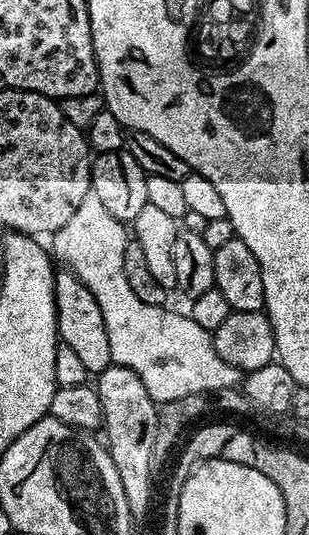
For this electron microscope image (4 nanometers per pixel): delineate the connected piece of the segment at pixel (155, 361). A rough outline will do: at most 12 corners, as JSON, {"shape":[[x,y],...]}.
{"shape":[[82,197],[51,236],[94,293],[113,364],[157,405],[236,387],[242,373],[191,314],[138,301],[130,231]]}

